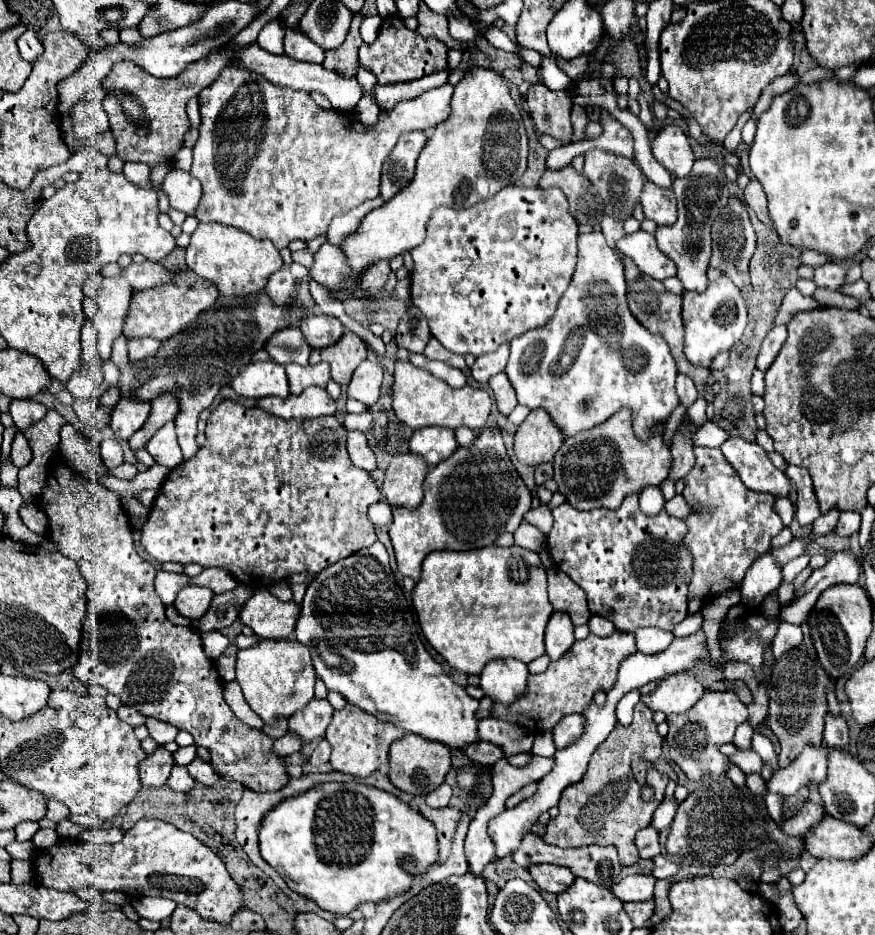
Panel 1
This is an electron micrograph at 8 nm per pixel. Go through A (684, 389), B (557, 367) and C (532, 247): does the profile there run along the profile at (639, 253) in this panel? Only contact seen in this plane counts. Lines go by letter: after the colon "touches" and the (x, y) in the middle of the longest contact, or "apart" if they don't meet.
A: apart
B: touches (618, 252)
C: apart

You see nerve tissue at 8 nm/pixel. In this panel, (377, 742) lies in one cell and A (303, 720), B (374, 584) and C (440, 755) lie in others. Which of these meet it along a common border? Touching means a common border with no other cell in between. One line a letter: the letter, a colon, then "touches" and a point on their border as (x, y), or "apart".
A: touches (329, 723)
B: touches (377, 717)
C: touches (389, 748)

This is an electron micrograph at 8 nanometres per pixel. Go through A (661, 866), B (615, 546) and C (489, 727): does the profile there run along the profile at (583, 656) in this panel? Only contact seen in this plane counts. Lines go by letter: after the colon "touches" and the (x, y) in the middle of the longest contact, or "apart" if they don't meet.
A: apart
B: touches (624, 631)
C: touches (514, 723)

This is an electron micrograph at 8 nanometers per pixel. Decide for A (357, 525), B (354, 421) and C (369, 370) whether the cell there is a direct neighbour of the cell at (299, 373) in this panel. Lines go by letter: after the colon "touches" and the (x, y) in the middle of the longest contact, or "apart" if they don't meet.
A: apart
B: apart
C: apart

